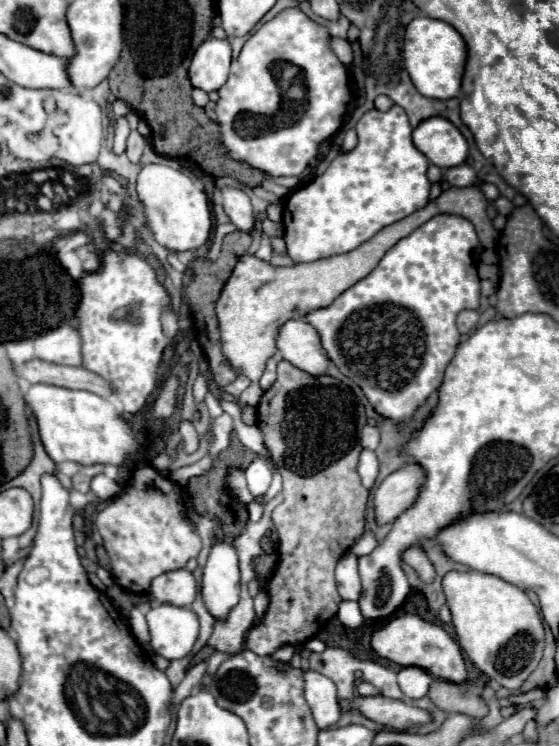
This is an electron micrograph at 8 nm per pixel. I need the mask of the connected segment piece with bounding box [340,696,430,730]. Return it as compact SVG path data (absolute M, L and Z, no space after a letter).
M354 696L350 700L340 700L340 708L342 712L358 710L368 720L374 720L382 726L392 726L396 730L404 730L412 724L424 724L430 720L430 714L426 710L386 696Z

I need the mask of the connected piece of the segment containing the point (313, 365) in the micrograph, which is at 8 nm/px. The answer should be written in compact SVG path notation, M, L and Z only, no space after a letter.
M304 318L286 320L280 326L276 348L282 360L288 360L292 366L312 376L322 376L330 366L330 360L320 346L318 332Z

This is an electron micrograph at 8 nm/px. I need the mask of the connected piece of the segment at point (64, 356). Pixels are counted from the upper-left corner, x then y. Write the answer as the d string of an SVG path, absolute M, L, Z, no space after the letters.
M68 324L58 326L56 330L48 332L40 340L36 340L34 354L36 354L36 358L46 360L46 362L80 366L82 364L80 334Z

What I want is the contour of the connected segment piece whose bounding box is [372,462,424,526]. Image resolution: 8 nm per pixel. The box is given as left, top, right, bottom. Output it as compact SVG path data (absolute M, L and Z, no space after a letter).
M410 462L400 470L392 472L372 494L374 500L374 518L378 526L390 524L404 508L408 508L424 484L424 470Z

